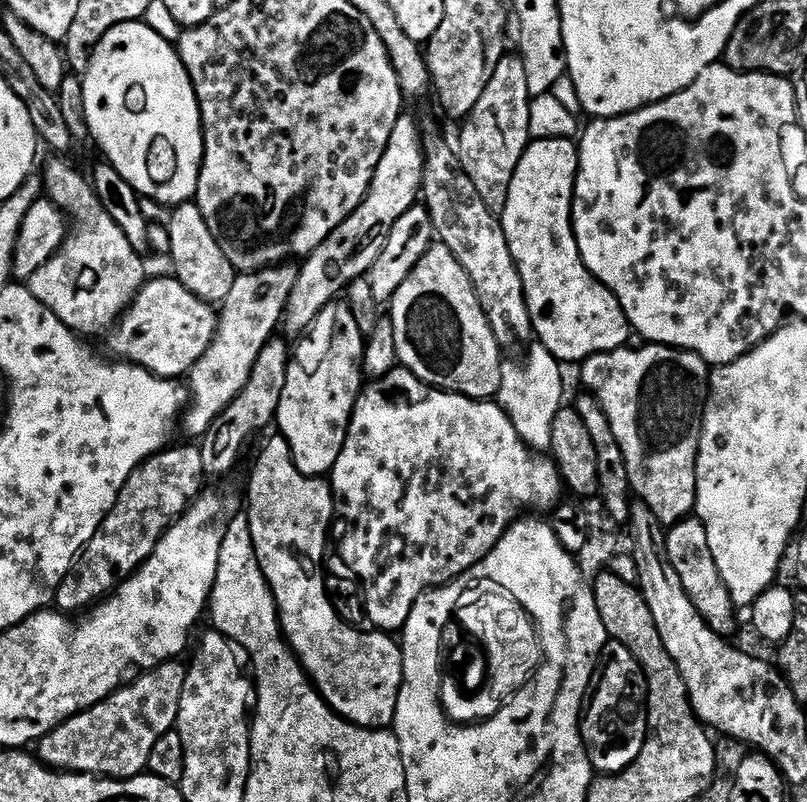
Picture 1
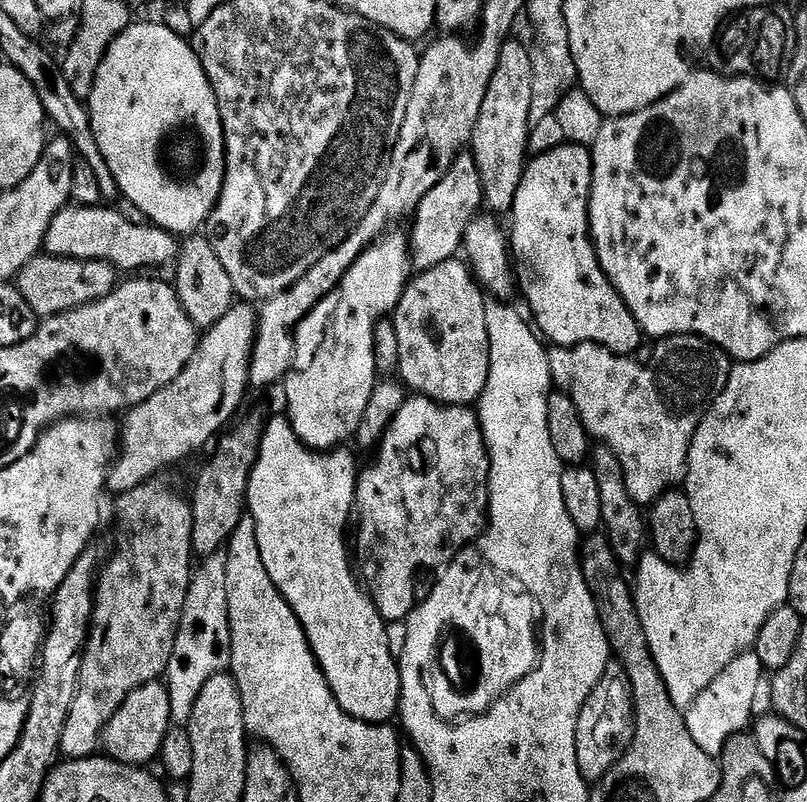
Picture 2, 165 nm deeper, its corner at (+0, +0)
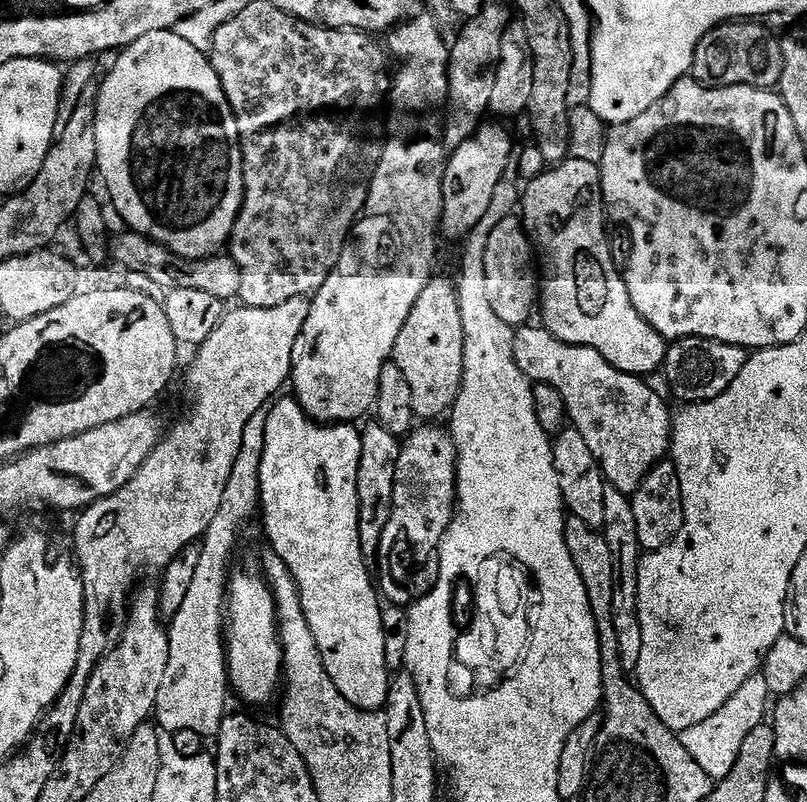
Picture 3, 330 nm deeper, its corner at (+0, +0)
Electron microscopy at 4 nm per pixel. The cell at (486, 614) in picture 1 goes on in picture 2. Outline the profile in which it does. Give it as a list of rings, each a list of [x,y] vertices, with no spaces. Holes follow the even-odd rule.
[[[496,574],[493,580],[475,581],[474,587],[468,593],[468,603],[463,605],[464,636],[468,639],[468,649],[464,656],[457,660],[448,660],[441,666],[433,667],[430,673],[430,691],[432,705],[436,717],[445,722],[459,722],[465,718],[482,716],[488,709],[501,700],[522,678],[526,678],[538,663],[538,605],[522,586],[512,576]]]

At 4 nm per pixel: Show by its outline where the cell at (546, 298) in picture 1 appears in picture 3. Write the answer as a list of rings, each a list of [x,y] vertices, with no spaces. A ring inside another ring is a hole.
[[[569,158],[563,164],[549,167],[538,178],[527,181],[522,192],[522,219],[542,269],[538,308],[541,313],[544,311],[542,324],[548,333],[567,344],[598,350],[610,366],[631,376],[648,378],[651,372],[659,368],[661,371],[670,344],[658,330],[654,330],[654,326],[650,326],[650,322],[642,319],[638,310],[634,310],[621,269],[612,260],[610,232],[604,229],[606,207],[600,184],[600,164]]]

